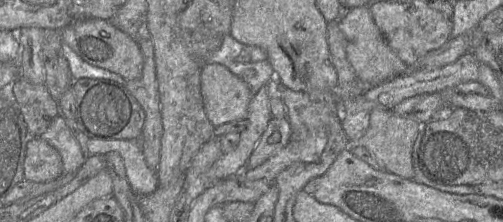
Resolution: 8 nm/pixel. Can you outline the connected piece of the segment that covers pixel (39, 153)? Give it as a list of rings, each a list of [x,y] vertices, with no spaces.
[[[40,137],[27,143],[24,160],[24,178],[35,183],[46,183],[63,175],[59,152]]]

